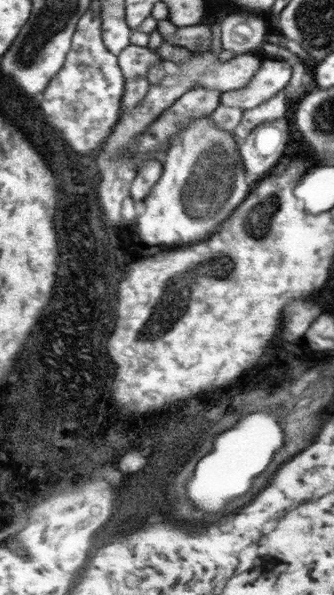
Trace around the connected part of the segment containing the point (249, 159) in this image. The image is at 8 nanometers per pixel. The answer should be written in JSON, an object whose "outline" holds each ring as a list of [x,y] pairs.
{"outline":[[[285,116],[268,121],[258,125],[239,143],[246,173],[250,173],[253,185],[268,176],[280,161],[288,141],[288,125]]]}

